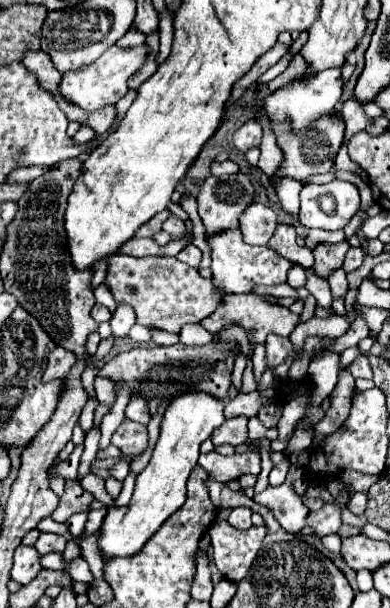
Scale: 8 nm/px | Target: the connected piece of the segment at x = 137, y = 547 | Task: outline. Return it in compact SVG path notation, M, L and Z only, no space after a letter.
M189 392L175 398L163 416L161 422L161 436L155 444L153 458L149 460L147 468L137 476L133 498L123 508L107 508L107 516L99 530L99 552L101 558L127 558L135 556L143 550L147 540L161 528L161 524L183 506L185 502L185 484L191 470L199 458L199 446L203 440L211 436L211 432L223 424L223 402L215 400L213 396Z

